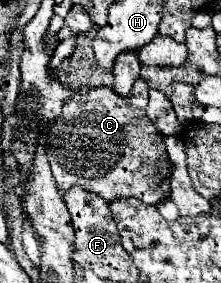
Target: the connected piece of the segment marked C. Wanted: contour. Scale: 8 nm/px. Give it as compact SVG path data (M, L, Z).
M138 78L128 98L120 98L114 88L104 86L88 94L72 94L64 102L60 120L52 124L46 140L48 160L60 194L66 194L72 186L80 186L106 202L136 196L144 204L156 206L170 198L172 164L168 160L164 136L152 122L148 124L145 114L149 90L148 84Z

